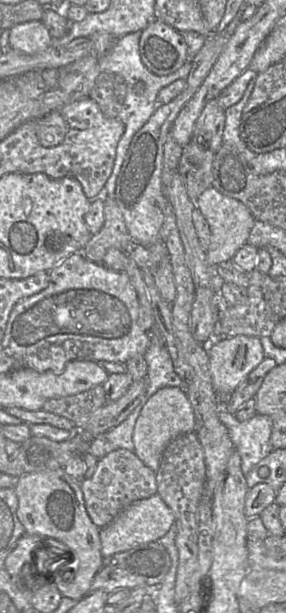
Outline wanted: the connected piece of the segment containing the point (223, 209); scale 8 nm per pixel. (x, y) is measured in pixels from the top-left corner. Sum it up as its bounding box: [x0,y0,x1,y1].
[196,187,255,266]

